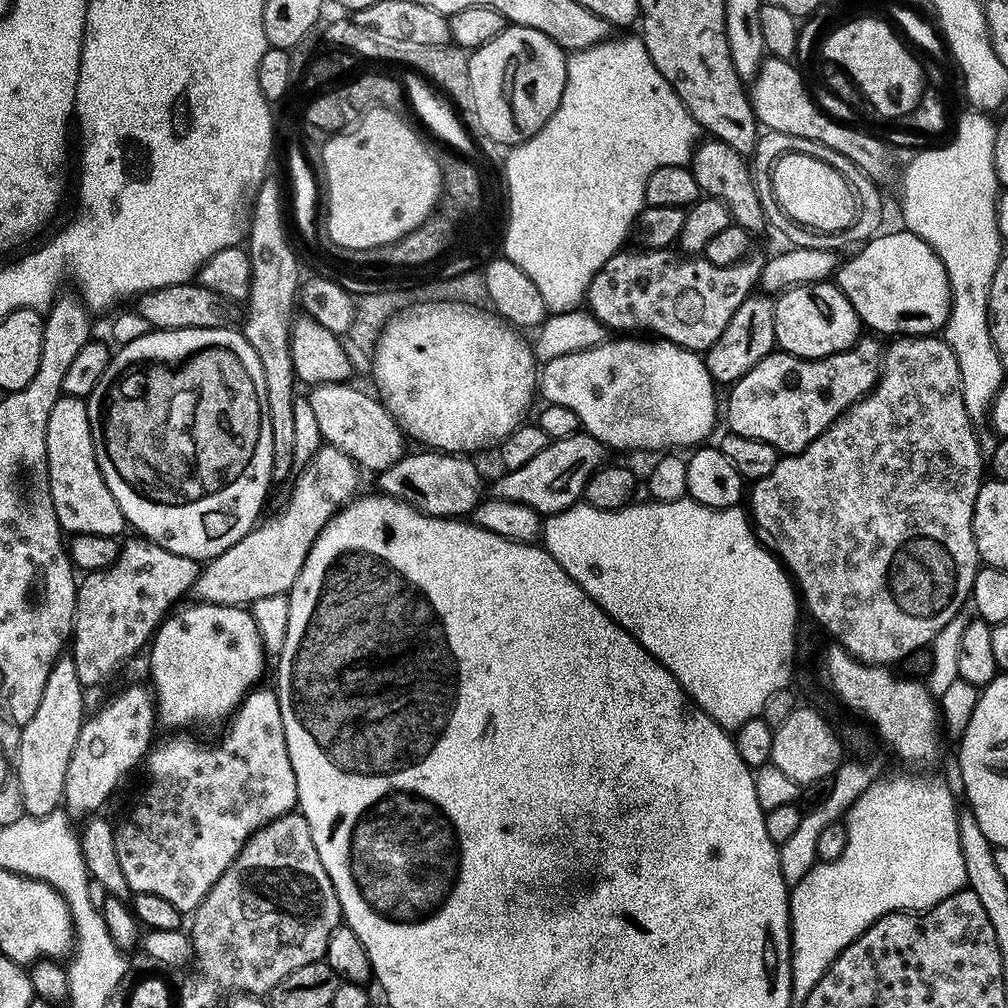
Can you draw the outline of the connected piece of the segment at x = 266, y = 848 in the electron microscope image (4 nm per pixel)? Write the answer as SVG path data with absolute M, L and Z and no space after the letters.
M293 810L286 816L279 816L272 820L264 828L260 828L253 836L248 839L244 849L236 855L236 861L214 882L212 889L206 894L204 901L196 907L195 912L191 913L192 930L190 937L193 944L194 967L200 971L200 976L204 980L268 980L275 982L285 980L292 975L298 966L310 966L316 960L324 960L328 955L328 943L332 937L334 929L341 927L342 917L340 914L340 903L338 894L330 882L330 874L326 874L326 866L322 866L322 858L318 858L318 850L314 846L314 838L310 834L310 826L306 818L301 816L299 811Z

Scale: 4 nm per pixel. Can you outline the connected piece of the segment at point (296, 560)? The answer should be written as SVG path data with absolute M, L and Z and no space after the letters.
M331 446L320 447L308 464L299 469L299 473L288 505L277 516L268 521L265 519L238 543L230 546L230 550L218 554L201 567L191 590L191 595L199 603L231 608L252 606L258 599L291 592L308 551L326 522L357 495L356 483L361 475L355 460Z

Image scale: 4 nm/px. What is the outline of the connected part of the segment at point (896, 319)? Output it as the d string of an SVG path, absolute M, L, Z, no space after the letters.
M899 231L874 237L853 260L843 261L838 283L865 329L885 332L888 338L931 336L948 323L952 288L936 251L913 232Z

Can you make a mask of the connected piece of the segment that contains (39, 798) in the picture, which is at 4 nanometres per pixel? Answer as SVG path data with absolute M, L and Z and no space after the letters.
M61 654L52 667L50 678L46 680L46 690L42 690L42 702L38 702L34 718L19 729L18 743L15 745L14 784L20 789L22 806L29 816L46 816L61 807L66 768L70 765L80 728L86 719L84 695L86 689L78 682L78 670L74 670L71 655Z

